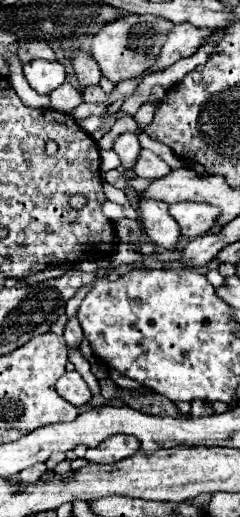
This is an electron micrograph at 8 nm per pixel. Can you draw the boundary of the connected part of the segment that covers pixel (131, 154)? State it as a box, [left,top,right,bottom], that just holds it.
[112,132,140,168]

